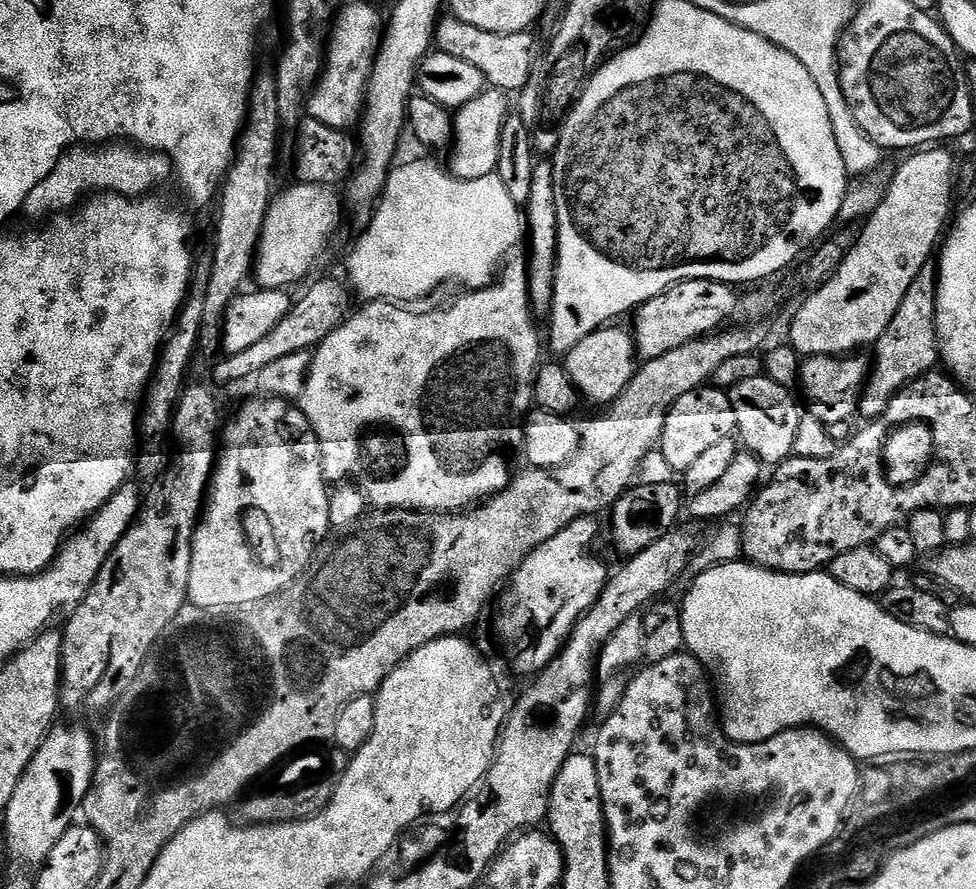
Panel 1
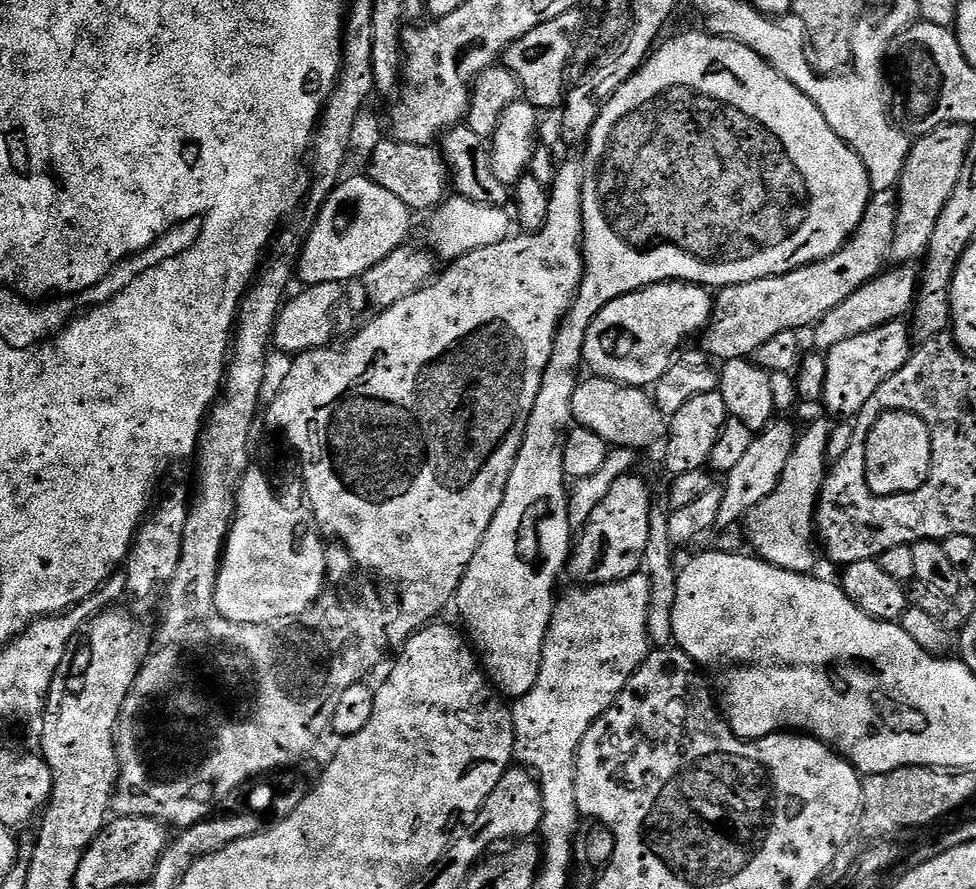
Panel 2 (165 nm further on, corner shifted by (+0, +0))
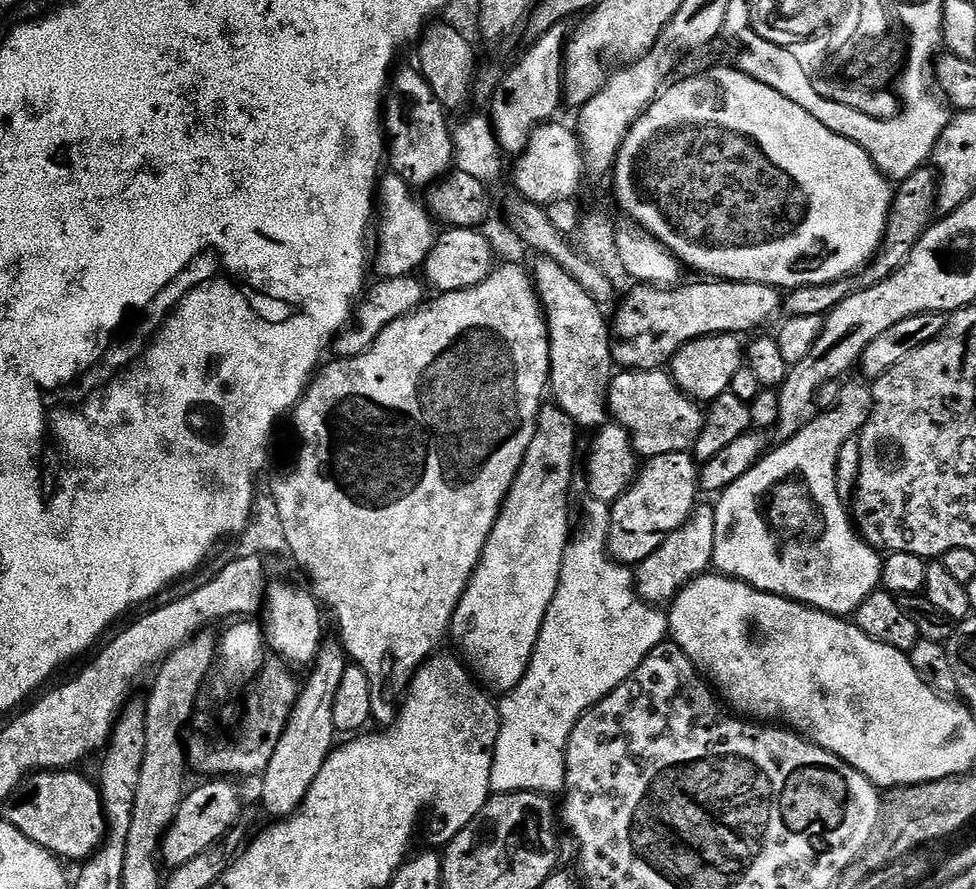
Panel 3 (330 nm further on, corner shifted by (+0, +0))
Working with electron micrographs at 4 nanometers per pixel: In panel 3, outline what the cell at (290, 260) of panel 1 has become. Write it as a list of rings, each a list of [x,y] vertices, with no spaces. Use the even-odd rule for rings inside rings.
[[[395,174],[385,175],[379,181],[378,188],[382,193],[382,212],[384,208],[384,217],[380,220],[380,257],[375,257],[374,268],[380,271],[381,277],[386,276],[411,276],[428,259],[430,250],[435,246],[438,237],[437,229],[432,229],[434,217],[423,203],[416,201],[417,193],[411,184],[407,184],[402,177]]]

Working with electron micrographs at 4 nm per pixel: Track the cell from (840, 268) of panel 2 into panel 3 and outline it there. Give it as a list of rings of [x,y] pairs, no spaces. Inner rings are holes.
[[[932,166],[914,170],[914,174],[899,181],[892,193],[892,209],[888,211],[888,225],[884,231],[884,242],[870,263],[851,278],[835,280],[829,284],[811,284],[805,288],[791,289],[786,296],[787,311],[794,316],[825,317],[838,306],[838,302],[846,299],[851,292],[869,288],[878,282],[886,282],[886,278],[890,278],[890,274],[894,274],[908,261],[910,250],[914,250],[914,246],[918,246],[918,238],[922,238],[922,234],[926,234],[926,230],[934,223],[937,183],[936,170]]]

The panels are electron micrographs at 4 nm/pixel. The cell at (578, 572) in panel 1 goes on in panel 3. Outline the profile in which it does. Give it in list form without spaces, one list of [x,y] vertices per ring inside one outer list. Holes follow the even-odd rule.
[[[691,451],[647,457],[636,479],[610,505],[609,556],[625,566],[639,566],[656,553],[666,537],[685,524],[700,495],[700,470]]]

